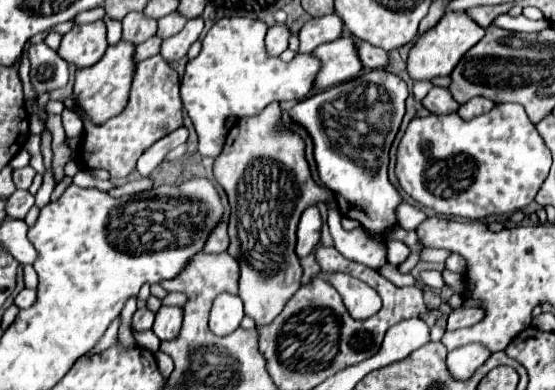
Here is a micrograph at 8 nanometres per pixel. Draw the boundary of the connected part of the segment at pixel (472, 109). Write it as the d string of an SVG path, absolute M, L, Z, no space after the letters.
M473 97L471 101L467 101L467 103L461 105L461 109L457 111L457 115L459 115L461 119L469 121L469 119L473 119L473 117L479 117L479 115L491 111L493 107L495 107L493 101L489 101L489 99L485 99L485 97Z

